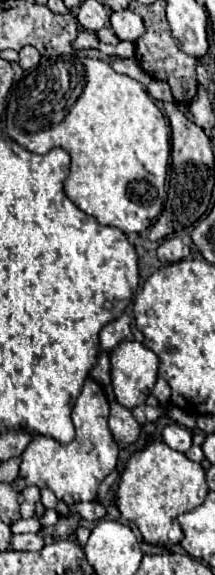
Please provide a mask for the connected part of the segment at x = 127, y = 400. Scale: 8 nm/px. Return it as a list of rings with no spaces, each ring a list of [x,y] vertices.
[[[125,340],[111,350],[109,362],[117,402],[129,410],[143,404],[157,382],[157,354],[137,340]]]

